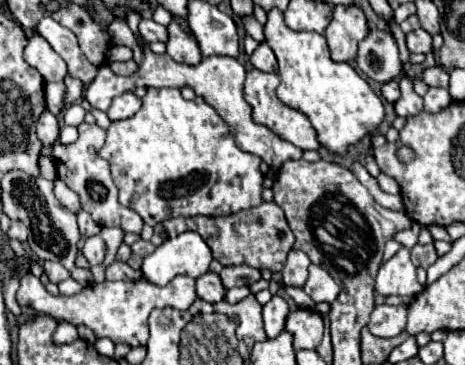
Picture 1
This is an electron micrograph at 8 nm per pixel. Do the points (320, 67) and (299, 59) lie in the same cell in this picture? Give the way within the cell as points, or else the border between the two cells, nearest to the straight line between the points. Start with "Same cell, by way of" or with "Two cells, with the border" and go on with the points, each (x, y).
Same cell, by way of (310, 63)

